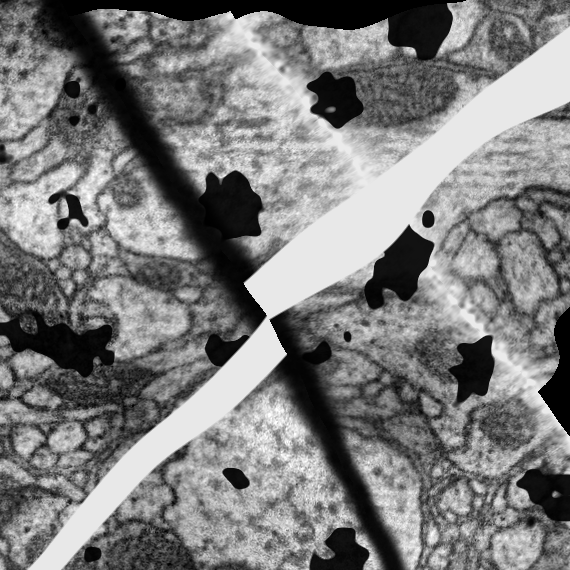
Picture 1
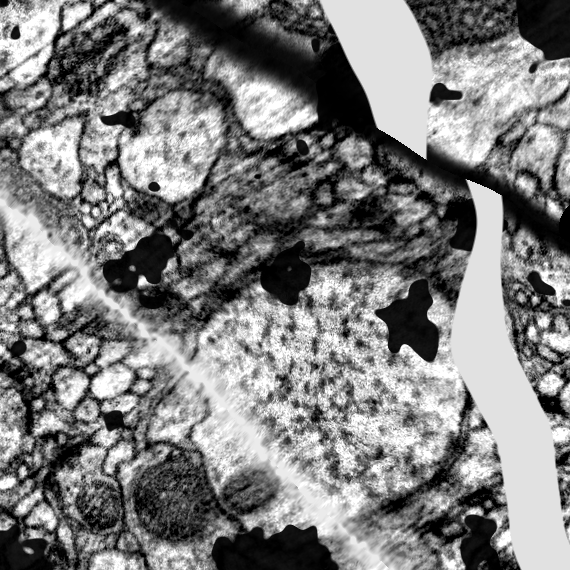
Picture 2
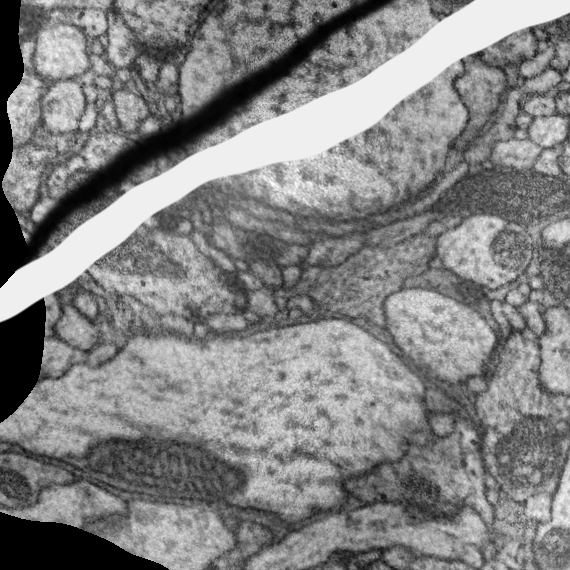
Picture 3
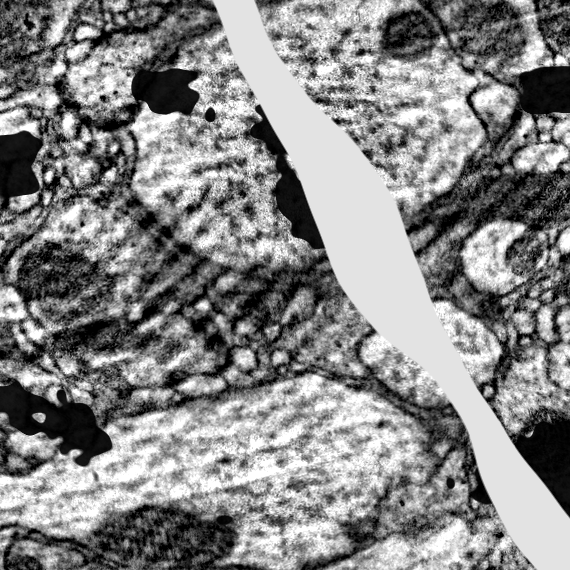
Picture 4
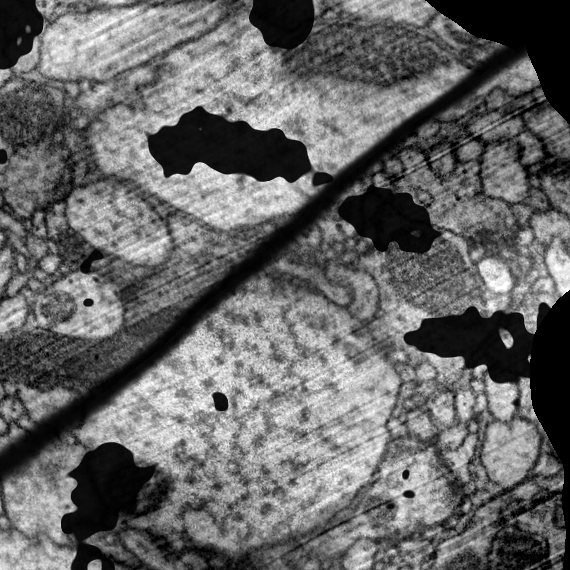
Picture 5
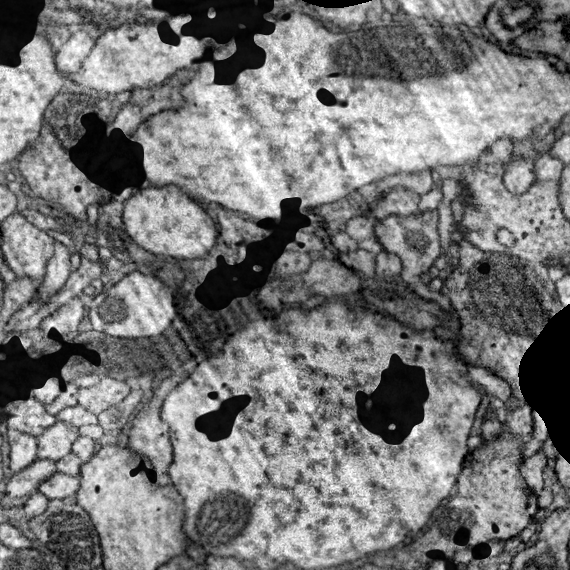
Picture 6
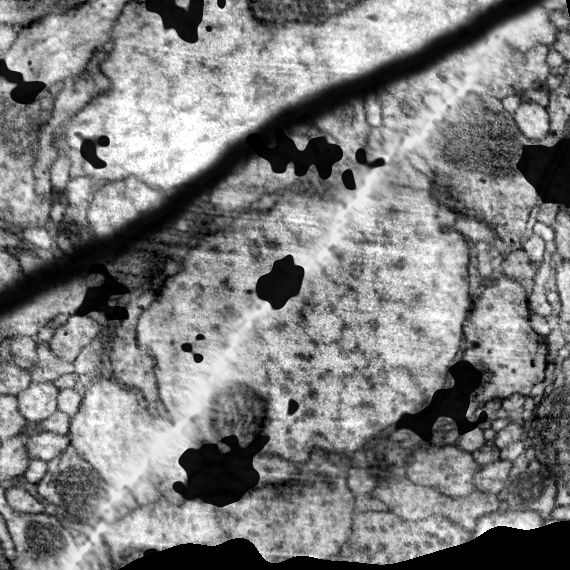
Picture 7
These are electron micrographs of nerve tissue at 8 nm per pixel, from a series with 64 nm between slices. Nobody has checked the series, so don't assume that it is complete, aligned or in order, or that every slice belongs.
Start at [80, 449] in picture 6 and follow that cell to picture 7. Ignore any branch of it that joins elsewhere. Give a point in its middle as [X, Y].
[69, 402]

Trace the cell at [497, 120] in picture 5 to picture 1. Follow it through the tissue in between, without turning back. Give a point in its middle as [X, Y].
[502, 216]

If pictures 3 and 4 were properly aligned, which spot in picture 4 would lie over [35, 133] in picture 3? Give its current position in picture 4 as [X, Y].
[0, 213]

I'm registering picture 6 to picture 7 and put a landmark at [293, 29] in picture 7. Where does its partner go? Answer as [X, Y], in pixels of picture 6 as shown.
[365, 79]

